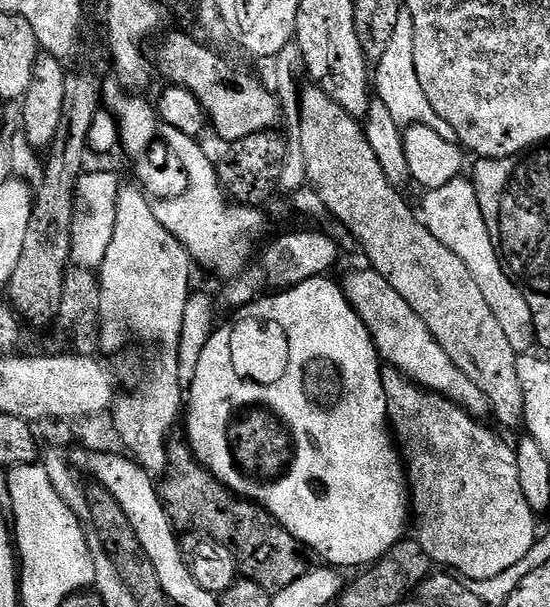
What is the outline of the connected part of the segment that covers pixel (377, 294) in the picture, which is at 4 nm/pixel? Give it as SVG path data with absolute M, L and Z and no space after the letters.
M373 269L365 270L352 272L346 280L341 280L340 286L360 321L364 321L381 362L397 367L413 383L451 399L471 415L485 416L488 408L484 393L480 393L480 389L476 389L476 385L472 385L472 381L468 381L468 377L464 377L464 373L452 365L452 357L440 349L436 337L428 333L428 325L424 325L424 321L412 313L412 305L408 305L408 301L404 301L404 297L400 297L400 293L396 293L396 289L392 289L392 285L388 285L380 273Z

